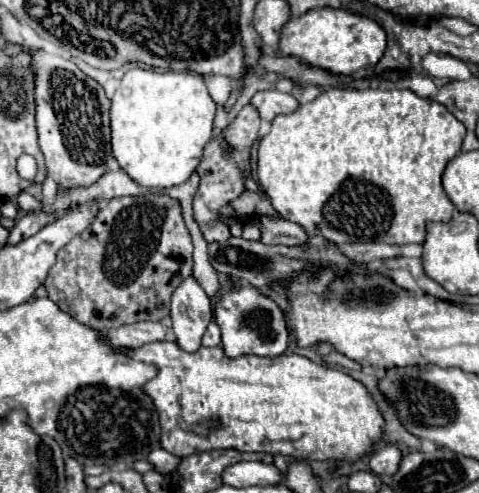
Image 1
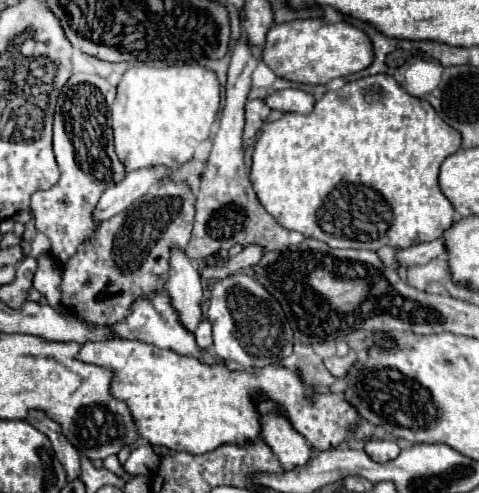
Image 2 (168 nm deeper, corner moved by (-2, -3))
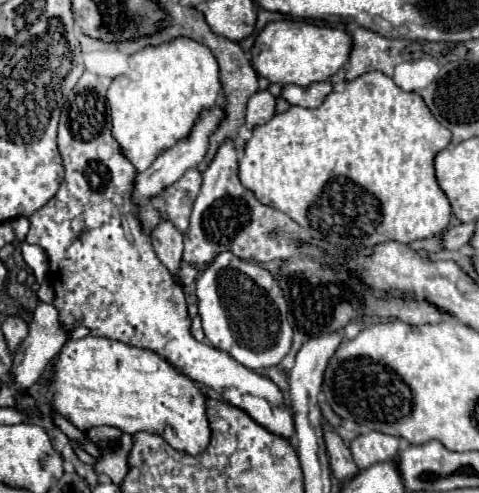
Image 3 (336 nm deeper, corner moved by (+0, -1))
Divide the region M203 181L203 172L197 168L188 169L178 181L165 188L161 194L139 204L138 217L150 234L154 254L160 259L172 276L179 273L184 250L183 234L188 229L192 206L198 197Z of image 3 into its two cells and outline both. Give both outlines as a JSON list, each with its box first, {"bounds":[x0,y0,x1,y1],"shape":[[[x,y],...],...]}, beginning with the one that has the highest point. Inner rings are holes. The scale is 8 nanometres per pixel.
[{"bounds":[138,168,203,234],"shape":[[[197,168],[188,169],[161,194],[142,201],[139,204],[138,217],[143,222],[144,229],[150,232],[161,217],[165,217],[184,234],[188,229],[192,206],[199,195],[202,181],[203,172]]]},{"bounds":[149,217,184,276],"shape":[[[161,217],[149,232],[154,254],[160,259],[172,276],[179,273],[184,250],[183,233],[176,229],[169,218]]]}]

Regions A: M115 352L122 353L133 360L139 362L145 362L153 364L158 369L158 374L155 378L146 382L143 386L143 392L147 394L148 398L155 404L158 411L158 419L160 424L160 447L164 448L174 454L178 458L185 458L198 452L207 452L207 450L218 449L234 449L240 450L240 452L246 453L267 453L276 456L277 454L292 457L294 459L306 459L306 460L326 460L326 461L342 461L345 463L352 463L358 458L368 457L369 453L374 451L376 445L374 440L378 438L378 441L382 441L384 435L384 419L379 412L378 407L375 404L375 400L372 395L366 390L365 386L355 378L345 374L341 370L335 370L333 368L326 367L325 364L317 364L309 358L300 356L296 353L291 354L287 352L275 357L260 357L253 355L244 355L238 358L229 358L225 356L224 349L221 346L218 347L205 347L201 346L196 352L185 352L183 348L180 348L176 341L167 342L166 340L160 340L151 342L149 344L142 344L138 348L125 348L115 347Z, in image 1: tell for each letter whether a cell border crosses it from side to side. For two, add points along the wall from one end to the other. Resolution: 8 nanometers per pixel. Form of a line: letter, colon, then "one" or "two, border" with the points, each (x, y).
A: one

